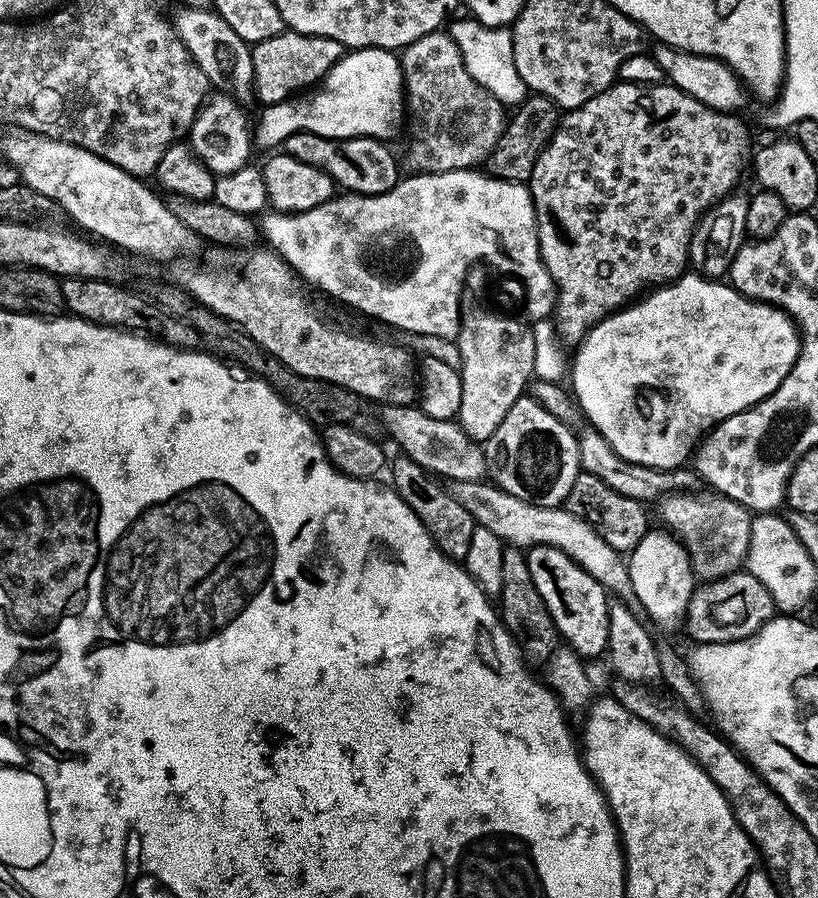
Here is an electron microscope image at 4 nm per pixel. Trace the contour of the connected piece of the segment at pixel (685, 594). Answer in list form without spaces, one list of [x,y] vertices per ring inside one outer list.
[[[649,530],[631,551],[626,563],[635,603],[640,603],[648,611],[647,619],[652,619],[660,627],[661,633],[672,634],[675,628],[681,627],[684,612],[688,609],[694,587],[694,573],[684,545],[673,533],[659,531]]]

